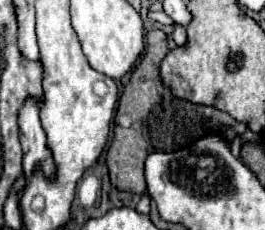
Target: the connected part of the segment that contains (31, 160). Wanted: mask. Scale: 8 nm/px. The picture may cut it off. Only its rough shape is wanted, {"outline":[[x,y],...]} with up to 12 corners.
{"outline":[[28,97],[18,113],[24,175],[36,163],[52,175],[52,157],[40,129],[38,101]]}

